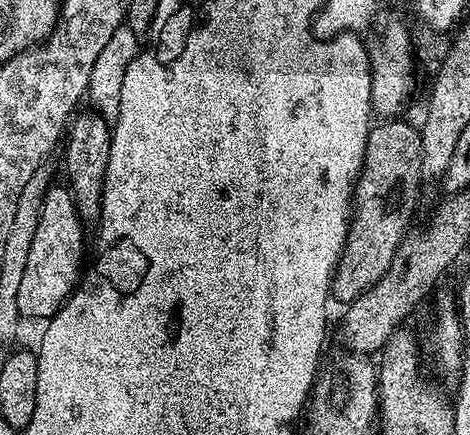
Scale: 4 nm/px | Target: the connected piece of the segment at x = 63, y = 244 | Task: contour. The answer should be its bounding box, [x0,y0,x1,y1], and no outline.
[19,187,85,321]

